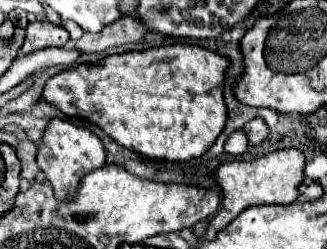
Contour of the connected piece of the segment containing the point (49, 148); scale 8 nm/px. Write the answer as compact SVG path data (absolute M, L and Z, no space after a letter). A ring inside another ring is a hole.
M51 118L37 150L37 164L51 182L57 200L71 200L81 178L105 164L105 148L89 128L75 126L69 118Z

